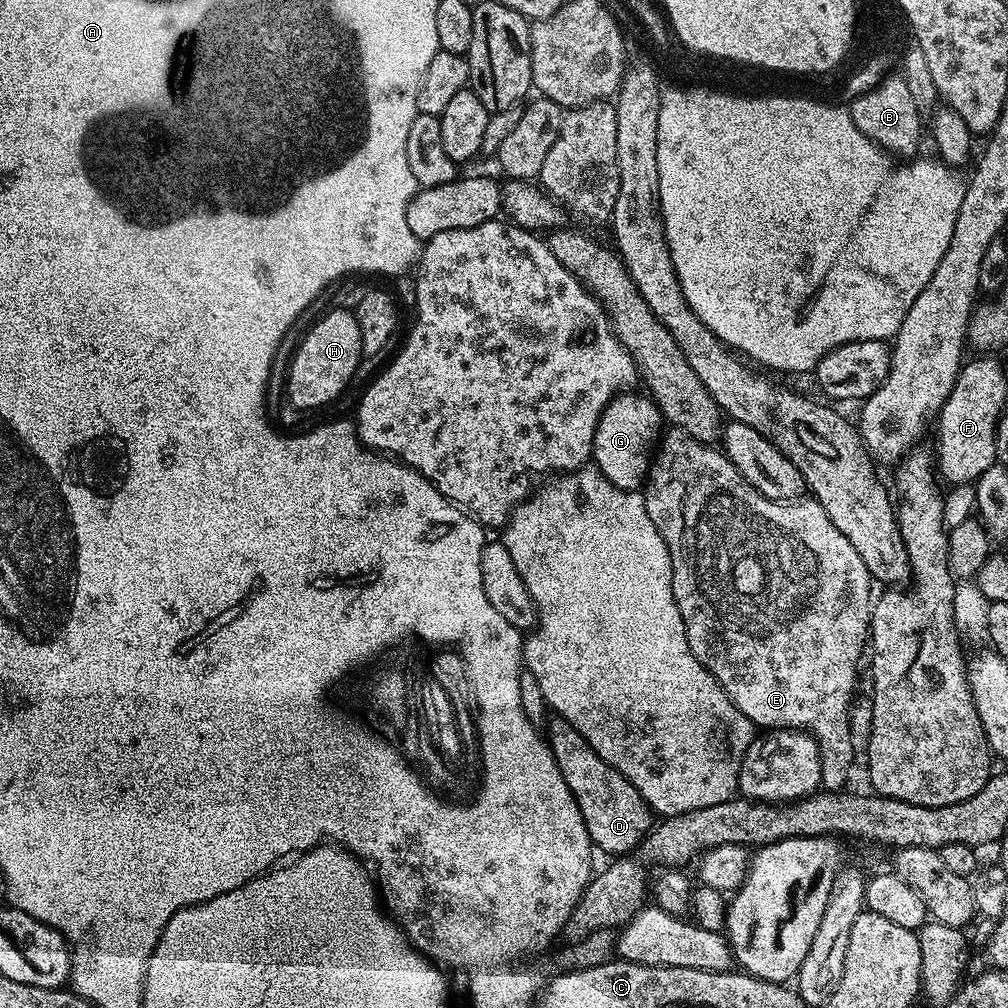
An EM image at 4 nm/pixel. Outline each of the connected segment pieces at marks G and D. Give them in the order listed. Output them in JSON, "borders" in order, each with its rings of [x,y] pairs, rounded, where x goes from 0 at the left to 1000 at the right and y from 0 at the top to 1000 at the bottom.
{"borders":[[[[616,391],[610,393],[595,413],[595,418],[589,431],[587,439],[587,456],[590,464],[605,477],[609,482],[613,482],[622,488],[630,488],[642,477],[643,465],[647,463],[647,453],[652,447],[657,436],[657,414],[651,400],[642,392],[623,393],[627,391]]],[[[552,708],[545,713],[542,719],[542,733],[544,742],[550,748],[550,756],[554,756],[554,764],[558,768],[562,780],[565,780],[565,788],[569,788],[569,792],[573,796],[573,804],[581,815],[588,838],[594,844],[596,842],[605,847],[604,849],[628,846],[649,819],[649,807],[637,790],[633,788],[632,782],[615,765],[609,764],[603,756],[596,752],[590,746],[587,736],[582,735],[560,709]]]]}

